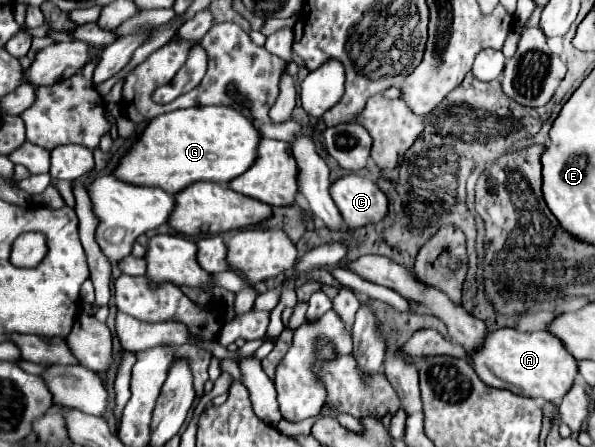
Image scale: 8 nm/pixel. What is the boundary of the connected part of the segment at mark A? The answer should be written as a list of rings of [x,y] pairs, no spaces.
[[[501,328],[487,336],[487,342],[471,354],[473,366],[477,376],[489,384],[489,370],[507,382],[503,388],[529,398],[543,398],[547,402],[559,402],[575,384],[575,378],[579,374],[575,356],[565,348],[565,344],[551,334],[549,330],[539,332],[519,332],[513,328]]]

